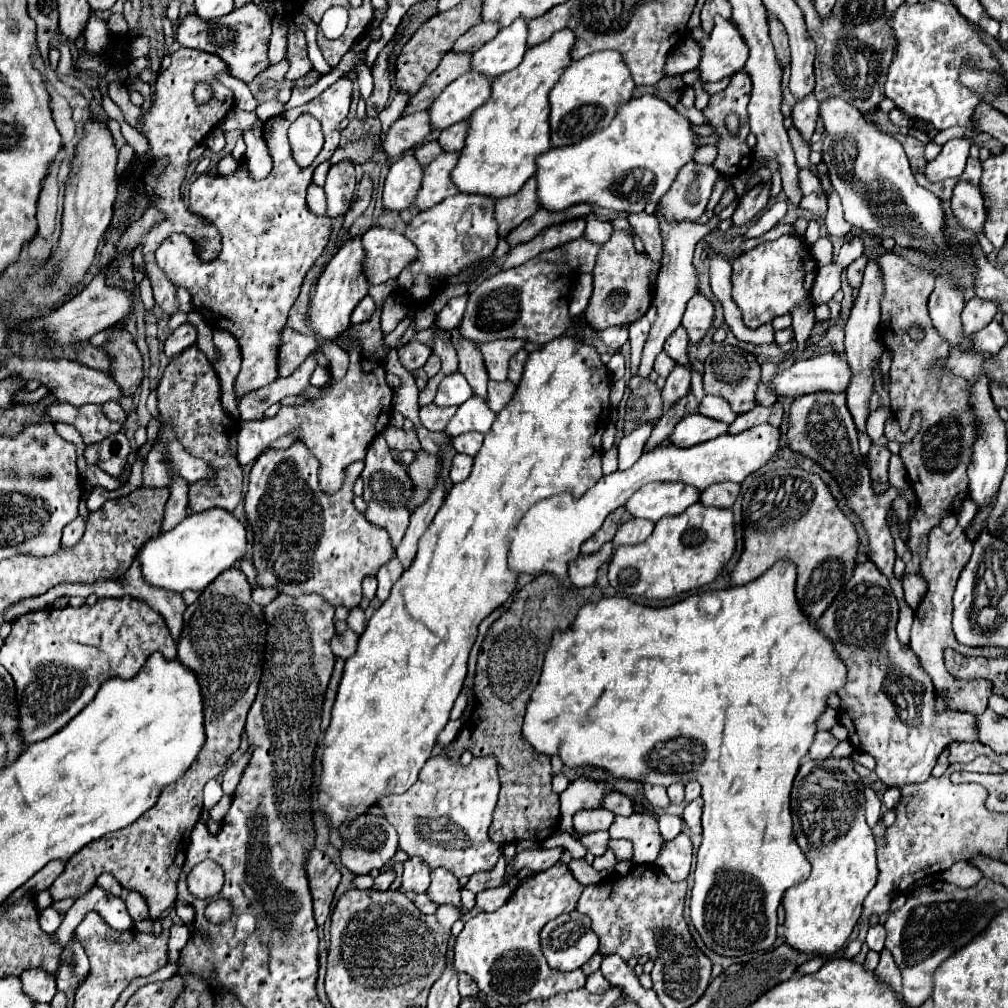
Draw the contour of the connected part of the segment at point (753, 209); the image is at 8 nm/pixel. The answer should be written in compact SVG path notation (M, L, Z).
M760 183L754 189L750 189L744 197L740 197L736 211L732 215L732 225L734 227L744 227L748 221L752 221L754 215L758 215L770 197L770 183Z

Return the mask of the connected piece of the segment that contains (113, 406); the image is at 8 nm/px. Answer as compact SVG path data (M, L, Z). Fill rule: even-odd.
M108 401L104 403L104 415L116 423L124 423L126 421L126 413L120 409L120 405L116 401Z

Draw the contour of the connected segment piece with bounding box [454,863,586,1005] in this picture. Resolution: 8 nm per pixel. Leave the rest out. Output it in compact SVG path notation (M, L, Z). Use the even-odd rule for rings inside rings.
M556 863L548 871L524 879L498 911L478 913L464 923L454 947L454 967L468 973L478 989L500 1005L522 1005L530 999L550 999L558 993L584 987L586 975L582 969L554 973L540 951L542 927L562 913L572 913L582 889L564 863Z

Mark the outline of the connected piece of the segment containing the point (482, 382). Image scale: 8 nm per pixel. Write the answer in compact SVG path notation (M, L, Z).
M452 329L450 335L452 335L452 343L458 351L458 359L460 359L458 371L468 379L470 387L474 389L474 395L486 397L488 373L486 373L486 365L484 365L484 359L482 359L478 345L474 341L462 337L460 329Z

